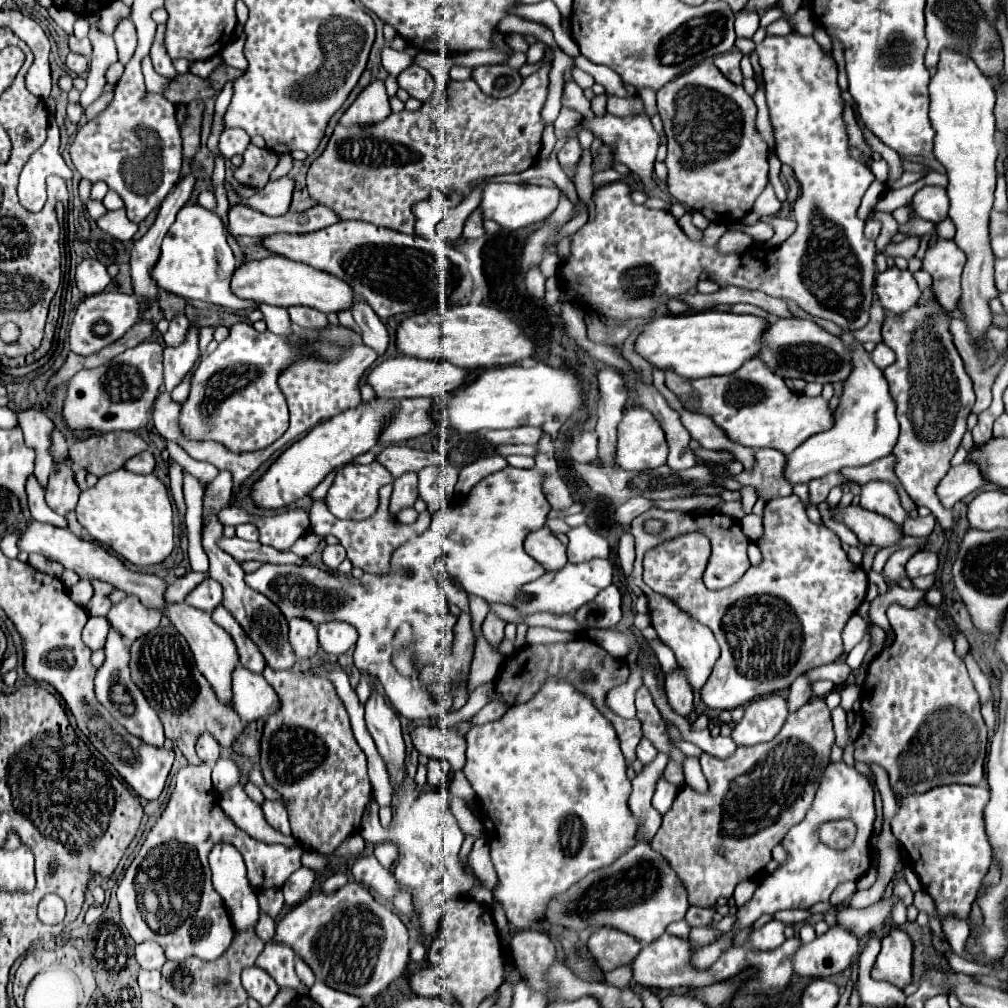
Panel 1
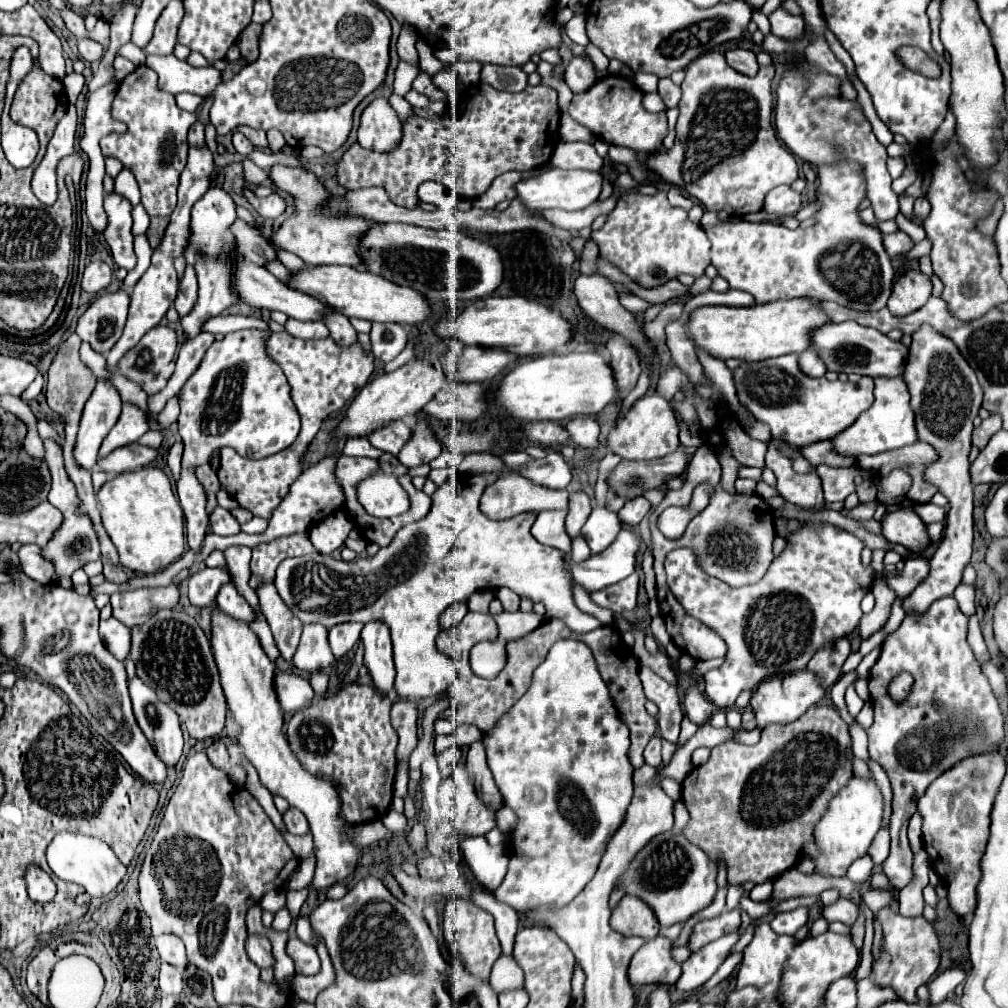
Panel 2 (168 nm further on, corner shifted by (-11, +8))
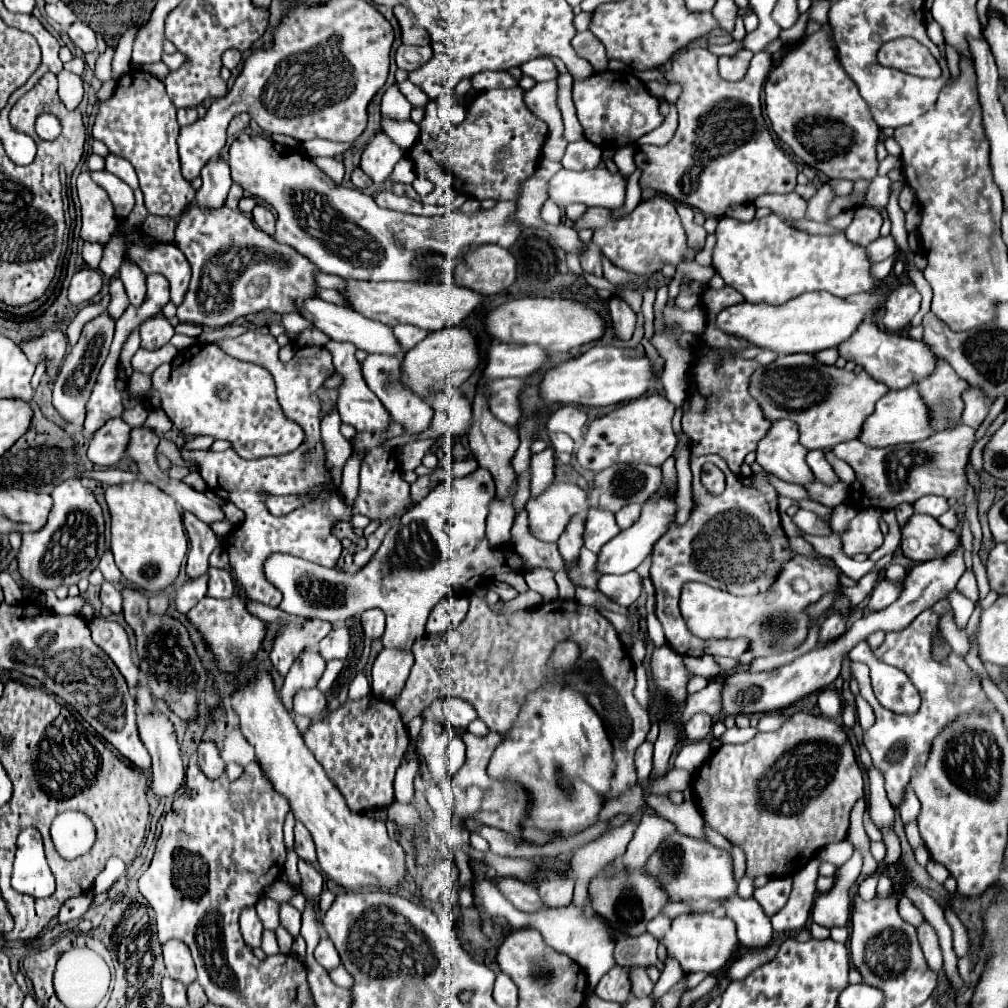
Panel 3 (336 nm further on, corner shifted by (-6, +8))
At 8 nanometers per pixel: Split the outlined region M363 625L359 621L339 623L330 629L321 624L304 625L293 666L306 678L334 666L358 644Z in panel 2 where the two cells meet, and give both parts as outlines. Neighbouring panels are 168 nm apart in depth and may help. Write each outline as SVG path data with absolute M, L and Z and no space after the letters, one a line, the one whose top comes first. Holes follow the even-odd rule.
M348 621L328 629L328 642L334 657L339 661L360 641L364 623Z
M321 624L304 625L292 662L306 678L334 666L337 659L329 646L328 628Z

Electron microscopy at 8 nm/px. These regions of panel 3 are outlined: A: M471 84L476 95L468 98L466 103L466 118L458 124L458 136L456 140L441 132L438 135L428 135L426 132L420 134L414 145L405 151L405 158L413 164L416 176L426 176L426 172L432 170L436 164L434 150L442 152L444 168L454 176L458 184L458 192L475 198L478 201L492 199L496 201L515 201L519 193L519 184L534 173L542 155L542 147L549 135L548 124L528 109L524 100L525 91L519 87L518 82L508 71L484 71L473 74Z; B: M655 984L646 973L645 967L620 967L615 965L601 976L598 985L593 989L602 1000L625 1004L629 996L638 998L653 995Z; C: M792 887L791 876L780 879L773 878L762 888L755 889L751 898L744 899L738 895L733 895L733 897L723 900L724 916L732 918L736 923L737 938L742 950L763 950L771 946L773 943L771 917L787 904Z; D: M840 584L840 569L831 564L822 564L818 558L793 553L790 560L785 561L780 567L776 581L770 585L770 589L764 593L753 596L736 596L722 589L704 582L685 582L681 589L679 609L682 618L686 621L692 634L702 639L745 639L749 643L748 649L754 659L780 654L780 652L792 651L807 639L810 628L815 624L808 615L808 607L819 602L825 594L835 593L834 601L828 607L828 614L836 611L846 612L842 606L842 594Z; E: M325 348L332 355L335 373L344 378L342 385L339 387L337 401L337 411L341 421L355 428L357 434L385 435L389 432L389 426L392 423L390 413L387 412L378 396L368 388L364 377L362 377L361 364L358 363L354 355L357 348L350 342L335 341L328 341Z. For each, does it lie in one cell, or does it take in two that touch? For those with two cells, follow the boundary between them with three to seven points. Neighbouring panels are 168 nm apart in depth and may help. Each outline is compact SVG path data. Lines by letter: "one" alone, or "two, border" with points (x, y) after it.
A: two, border (518, 87), (495, 88), (477, 92)
B: two, border (632, 968), (629, 972), (629, 979), (632, 982), (631, 994)
C: two, border (753, 896), (759, 906), (770, 917)
D: one
E: one

